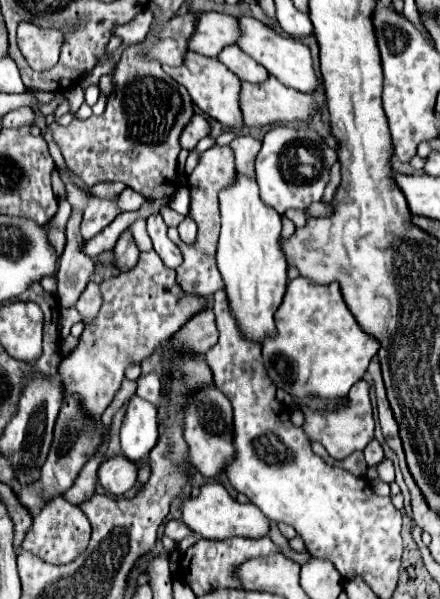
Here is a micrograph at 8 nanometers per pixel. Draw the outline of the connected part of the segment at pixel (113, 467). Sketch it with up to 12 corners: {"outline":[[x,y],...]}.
{"outline":[[118,454],[102,462],[104,490],[118,496],[136,484],[138,464]]}

